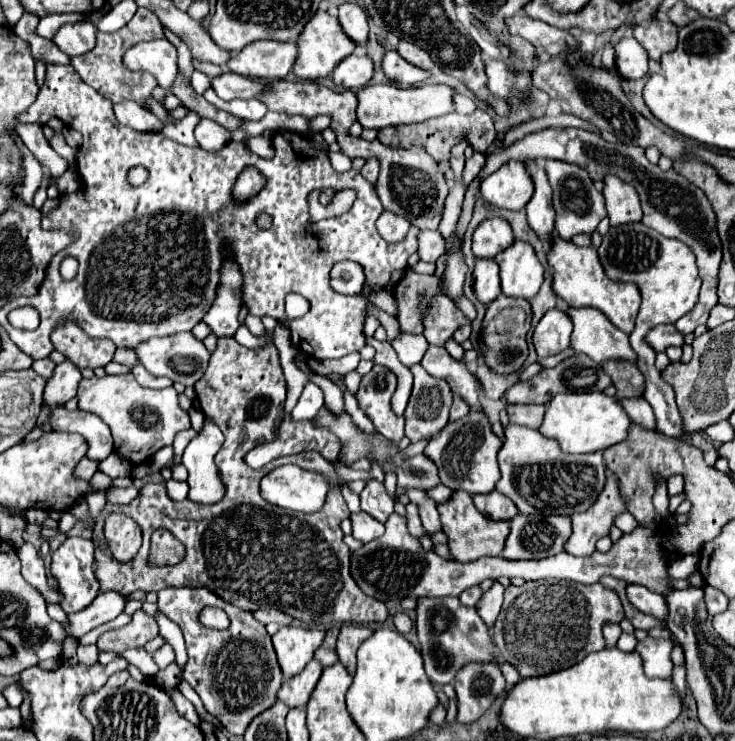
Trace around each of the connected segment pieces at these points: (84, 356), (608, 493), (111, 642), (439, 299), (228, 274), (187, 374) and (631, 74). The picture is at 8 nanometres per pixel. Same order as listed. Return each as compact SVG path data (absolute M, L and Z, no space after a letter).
M64 321L52 331L52 343L76 367L96 369L110 363L116 345L110 339L96 339L86 335L74 321Z
M608 477L604 491L600 493L598 501L584 513L570 515L574 533L564 543L564 551L574 557L586 557L594 553L594 545L602 535L610 533L610 527L614 525L614 517L624 511L624 501L618 493L620 487L616 487L616 479Z
M136 611L128 625L106 631L102 635L102 639L98 641L98 649L100 651L118 651L118 653L122 653L130 647L146 645L156 635L158 635L156 619L152 615L146 615L144 611Z
M438 293L432 297L432 303L428 305L422 325L424 325L422 335L428 339L428 343L444 347L444 343L452 339L456 329L460 329L462 325L472 325L472 321L466 319L466 315L454 305L452 299Z
M228 255L222 267L222 281L220 291L216 295L216 303L210 307L210 311L204 315L202 321L208 323L210 331L218 339L232 337L240 327L238 313L240 313L240 271L232 261L232 257Z
M192 333L148 339L148 341L140 343L140 347L136 347L134 351L138 355L138 363L142 363L150 373L170 377L172 381L178 381L186 387L192 387L204 375L204 369L208 367L208 359L210 359L210 353L206 351L204 343L196 341L196 337Z
M624 37L618 41L616 71L624 79L640 79L648 73L648 53L634 37Z

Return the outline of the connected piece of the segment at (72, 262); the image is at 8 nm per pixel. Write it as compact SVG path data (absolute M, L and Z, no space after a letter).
M66 257L61 263L60 273L64 279L72 280L77 274L78 267L79 263L74 257Z

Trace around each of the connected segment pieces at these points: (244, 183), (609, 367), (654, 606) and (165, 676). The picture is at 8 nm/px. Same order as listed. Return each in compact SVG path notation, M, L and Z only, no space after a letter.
M246 167L240 177L236 179L236 185L232 189L232 199L234 203L242 203L246 199L252 199L254 195L260 193L260 189L264 187L264 177L260 173L254 171L254 167Z
M608 361L608 363L602 363L602 367L612 377L618 399L632 399L632 397L644 395L644 375L636 365Z
M628 585L628 599L640 611L644 611L664 623L668 621L668 605L666 605L664 595L654 593L654 591L640 587L640 585Z
M172 663L172 665L168 665L166 669L160 669L160 671L156 673L154 683L156 683L158 687L176 687L178 681L180 681L180 677L182 677L180 667L178 667L176 663Z

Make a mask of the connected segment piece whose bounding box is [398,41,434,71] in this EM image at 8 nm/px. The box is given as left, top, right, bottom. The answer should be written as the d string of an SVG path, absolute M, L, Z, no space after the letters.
M400 41L398 43L398 53L406 59L406 61L410 61L412 65L418 65L418 67L424 67L424 69L432 69L434 67L434 61L432 61L432 57L424 51L424 49L420 49L418 45L414 45L414 43L408 43L408 41Z

